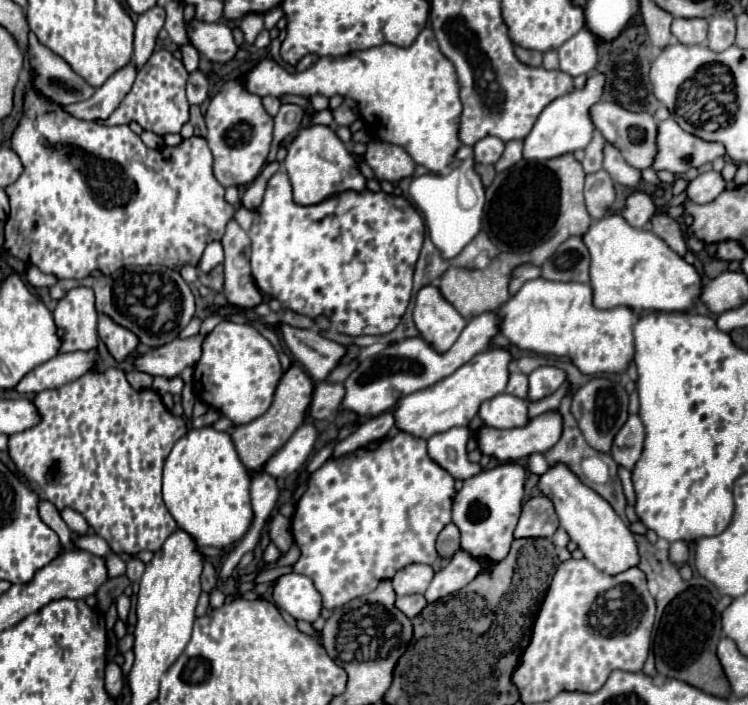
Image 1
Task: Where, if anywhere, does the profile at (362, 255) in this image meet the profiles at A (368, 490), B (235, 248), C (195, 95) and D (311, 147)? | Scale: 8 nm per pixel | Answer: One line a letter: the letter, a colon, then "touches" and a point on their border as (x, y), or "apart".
A: apart
B: touches (251, 268)
C: apart
D: touches (319, 202)

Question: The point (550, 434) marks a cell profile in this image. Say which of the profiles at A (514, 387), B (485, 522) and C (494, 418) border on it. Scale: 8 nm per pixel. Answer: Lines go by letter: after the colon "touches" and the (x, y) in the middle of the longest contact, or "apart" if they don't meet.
A: apart
B: touches (513, 461)
C: touches (507, 428)

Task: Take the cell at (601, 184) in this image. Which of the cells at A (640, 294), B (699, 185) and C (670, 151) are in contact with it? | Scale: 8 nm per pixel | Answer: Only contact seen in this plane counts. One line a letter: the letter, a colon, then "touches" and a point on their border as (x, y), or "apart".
A: touches (602, 217)
B: apart
C: apart

